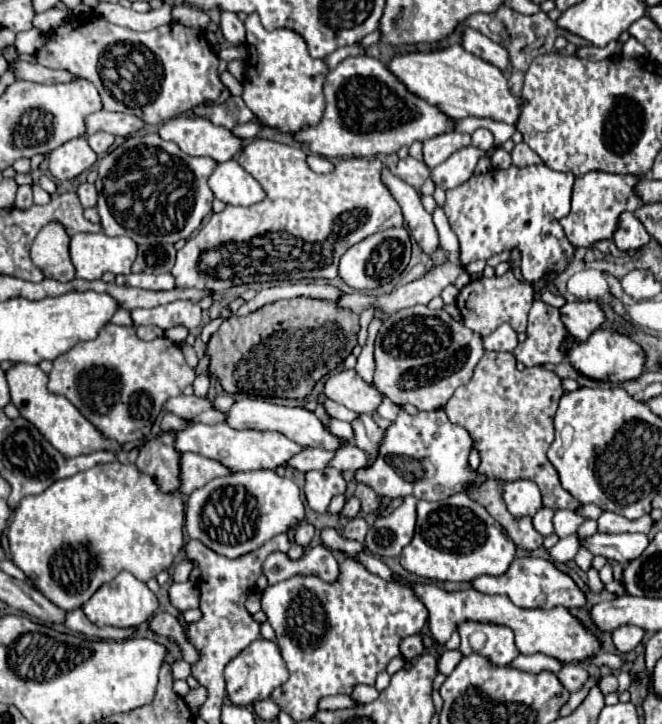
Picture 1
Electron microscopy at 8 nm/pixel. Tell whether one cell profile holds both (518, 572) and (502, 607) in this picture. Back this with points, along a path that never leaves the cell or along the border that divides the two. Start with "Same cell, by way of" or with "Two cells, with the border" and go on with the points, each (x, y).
Two cells, with the border (473, 587), (484, 594), (508, 597), (520, 608), (550, 611), (558, 606), (563, 606), (570, 611)

